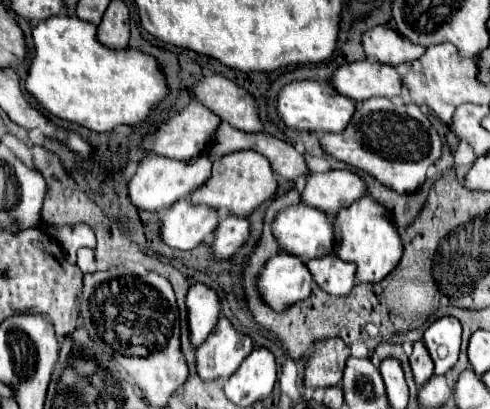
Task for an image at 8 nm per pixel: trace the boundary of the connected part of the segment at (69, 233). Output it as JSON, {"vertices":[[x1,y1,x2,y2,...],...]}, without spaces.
{"vertices":[[86,224,58,228,58,240,60,240,60,245,64,248,70,264,76,264,76,250,78,248,96,246,96,237,92,231,92,228]]}

